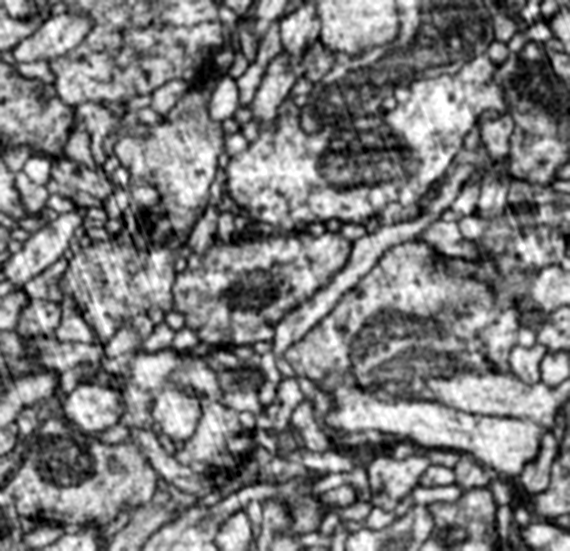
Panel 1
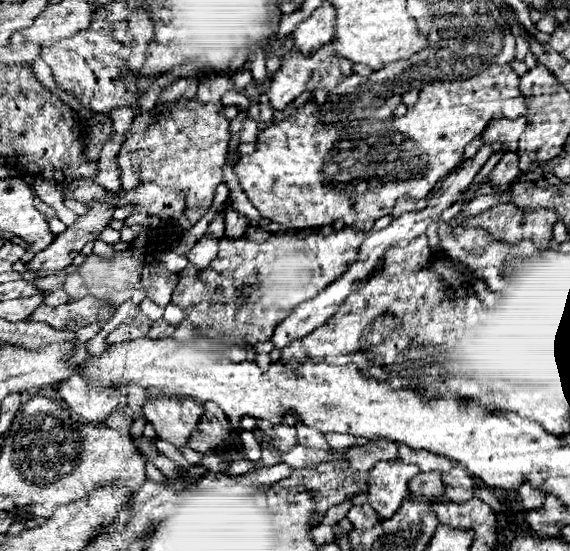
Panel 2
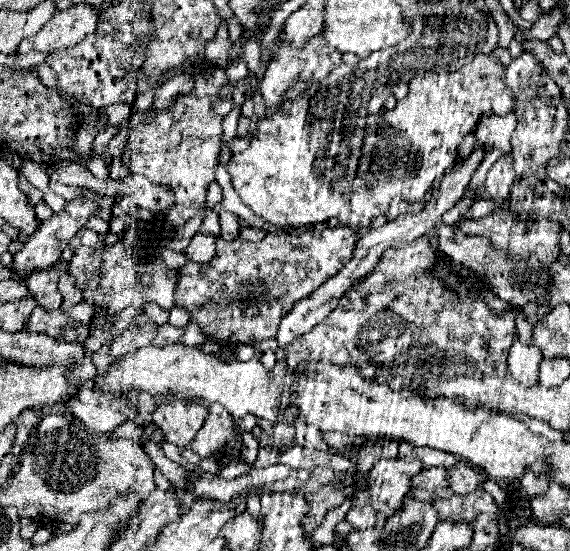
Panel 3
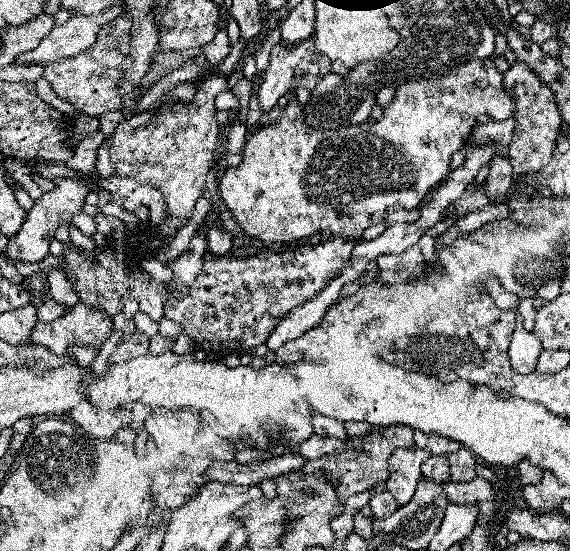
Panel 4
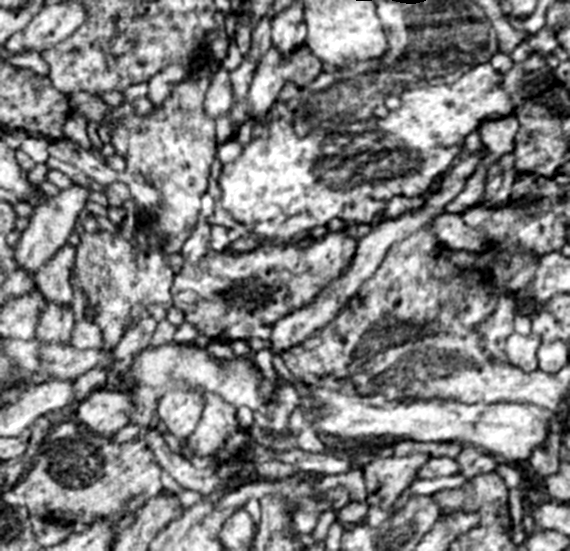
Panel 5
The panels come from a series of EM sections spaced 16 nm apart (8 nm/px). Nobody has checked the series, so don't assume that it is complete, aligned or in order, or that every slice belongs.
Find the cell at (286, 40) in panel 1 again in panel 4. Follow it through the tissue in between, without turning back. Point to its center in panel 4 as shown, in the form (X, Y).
(299, 25)

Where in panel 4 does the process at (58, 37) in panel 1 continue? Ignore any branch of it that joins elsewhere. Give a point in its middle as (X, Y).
(79, 34)

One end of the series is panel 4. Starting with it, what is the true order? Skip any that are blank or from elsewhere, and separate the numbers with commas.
4, 2, 3, 5, 1

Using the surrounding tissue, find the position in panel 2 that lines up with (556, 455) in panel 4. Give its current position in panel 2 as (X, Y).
(556, 478)

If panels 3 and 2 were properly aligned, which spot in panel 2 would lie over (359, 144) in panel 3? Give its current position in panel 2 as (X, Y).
(366, 150)

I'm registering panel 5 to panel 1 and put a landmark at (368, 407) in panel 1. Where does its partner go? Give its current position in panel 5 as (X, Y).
(365, 414)

